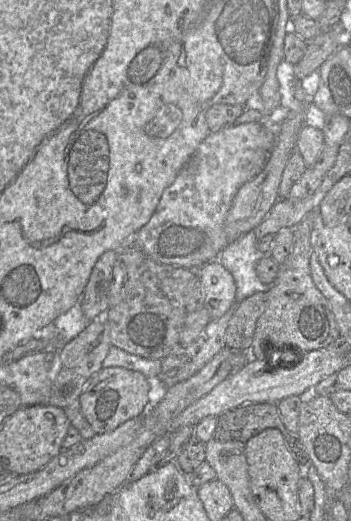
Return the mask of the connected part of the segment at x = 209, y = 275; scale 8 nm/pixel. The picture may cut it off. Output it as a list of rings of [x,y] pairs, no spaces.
[[[217,260],[210,261],[197,271],[204,293],[204,307],[211,319],[223,316],[236,306],[236,284],[232,274]]]

